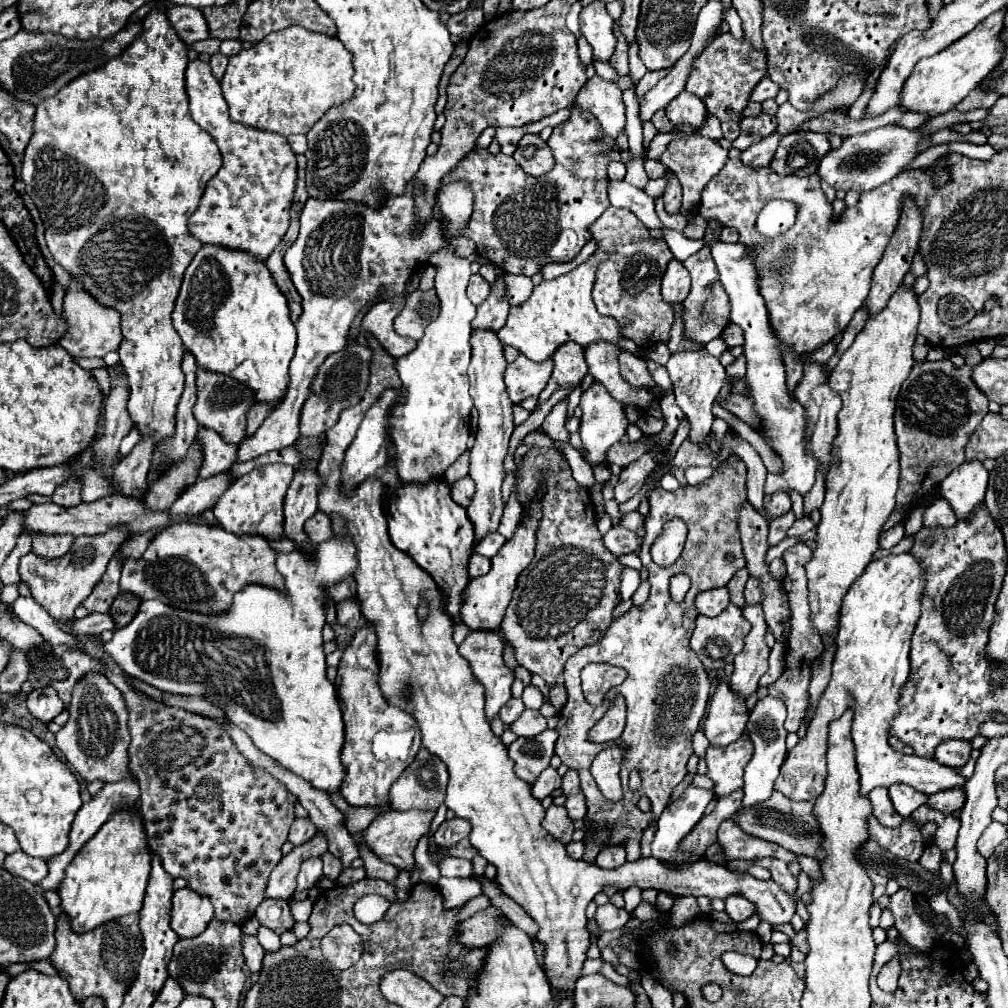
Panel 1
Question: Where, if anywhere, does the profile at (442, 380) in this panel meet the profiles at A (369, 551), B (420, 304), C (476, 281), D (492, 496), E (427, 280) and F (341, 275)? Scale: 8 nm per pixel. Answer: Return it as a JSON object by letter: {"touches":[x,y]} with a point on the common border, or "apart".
{"A":{"touches":[355,435]},"B":{"touches":[438,313]},"C":{"touches":[466,294]},"D":{"touches":[467,369]},"E":{"touches":[436,273]},"F":{"touches":[442,244]}}

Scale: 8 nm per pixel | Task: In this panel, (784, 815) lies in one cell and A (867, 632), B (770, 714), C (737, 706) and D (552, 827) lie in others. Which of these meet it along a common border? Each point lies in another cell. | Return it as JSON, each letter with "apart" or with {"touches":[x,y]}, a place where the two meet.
{"A":{"touches":[790,797]},"B":{"touches":[759,803]},"C":"apart","D":"apart"}

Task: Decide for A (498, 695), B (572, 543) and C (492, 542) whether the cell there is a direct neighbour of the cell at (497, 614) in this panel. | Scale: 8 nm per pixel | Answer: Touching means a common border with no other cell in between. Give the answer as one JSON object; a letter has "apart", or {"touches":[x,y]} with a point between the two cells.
{"A":{"touches":[486,630]},"B":{"touches":[526,566]},"C":{"touches":[498,551]}}

